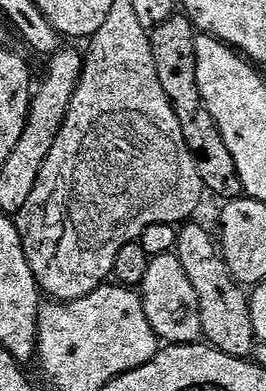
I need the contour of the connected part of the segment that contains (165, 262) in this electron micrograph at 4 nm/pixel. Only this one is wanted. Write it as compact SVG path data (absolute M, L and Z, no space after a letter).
M166 252L151 257L149 270L141 285L141 295L145 318L149 318L160 341L168 345L193 344L202 337L203 323L197 290L193 290L193 282L189 282L189 274L185 274L185 266L181 266L178 256Z

